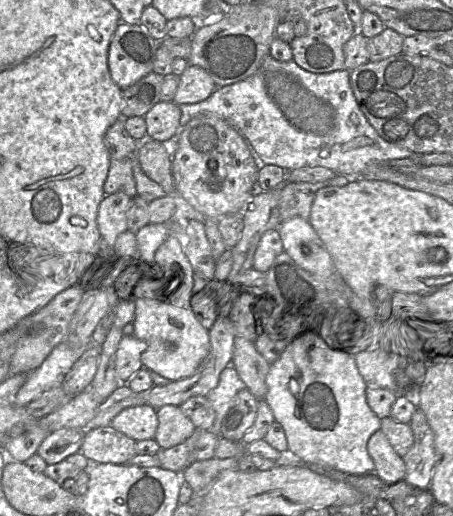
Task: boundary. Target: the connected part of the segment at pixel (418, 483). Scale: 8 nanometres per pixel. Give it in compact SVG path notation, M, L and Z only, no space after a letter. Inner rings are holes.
M418 407L409 425L413 431L414 443L402 458L406 467L404 480L418 489L430 490L436 463L434 434L424 412Z

